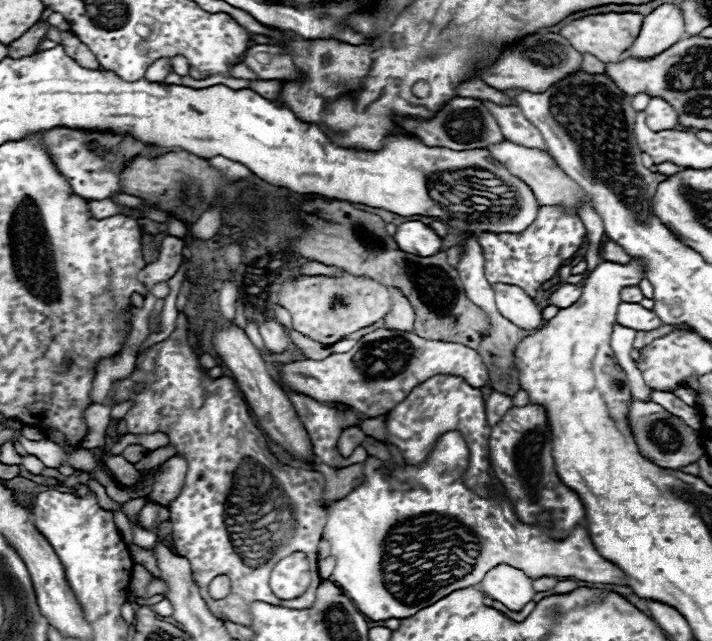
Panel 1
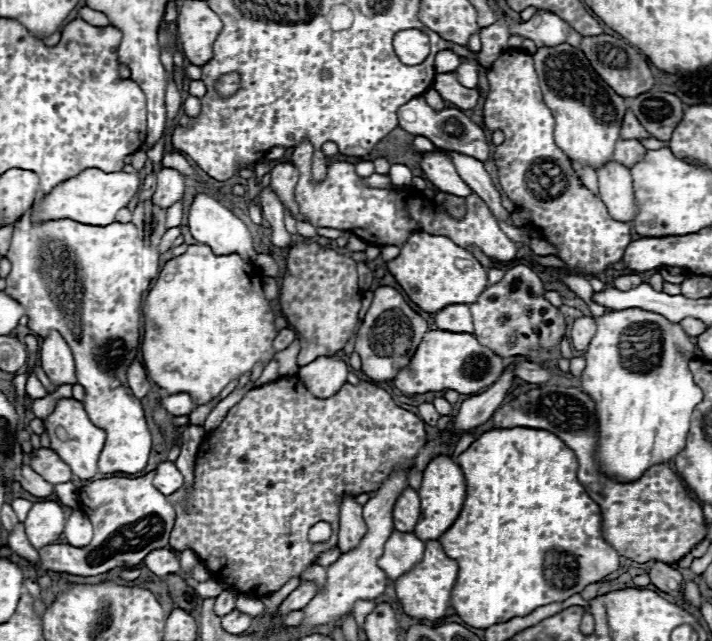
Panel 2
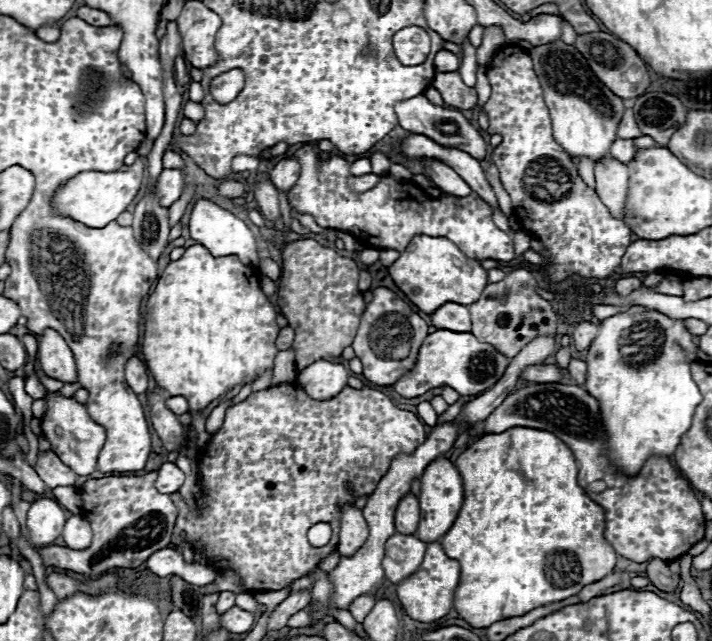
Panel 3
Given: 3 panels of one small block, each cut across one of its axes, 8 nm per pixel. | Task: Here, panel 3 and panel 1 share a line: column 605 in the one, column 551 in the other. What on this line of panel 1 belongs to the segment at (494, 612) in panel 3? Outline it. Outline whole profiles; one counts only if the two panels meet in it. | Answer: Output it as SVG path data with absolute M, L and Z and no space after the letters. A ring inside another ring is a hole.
M446 432L438 438L436 446L432 448L432 452L428 454L428 458L420 464L420 466L410 466L410 464L392 464L392 472L390 474L382 474L384 470L384 464L382 460L378 460L376 456L368 456L366 462L364 462L364 482L354 488L348 496L336 500L336 502L324 502L324 510L326 510L326 526L322 528L322 540L326 540L330 544L330 556L336 558L336 568L332 572L332 580L346 592L346 596L356 604L356 608L372 618L372 620L388 620L388 618L408 618L408 616L414 616L418 610L438 602L440 598L448 596L450 592L454 590L462 590L462 588L468 588L468 586L476 586L482 582L482 578L492 570L496 568L498 564L508 564L508 566L514 566L518 570L522 570L530 580L536 580L536 578L542 578L542 576L554 576L554 578L574 578L574 580L584 580L584 582L596 582L596 584L616 584L616 586L626 586L626 574L612 562L608 562L606 558L602 558L598 554L598 550L594 548L590 536L588 536L588 530L578 524L564 540L552 540L548 536L550 528L552 528L552 522L550 522L550 512L542 512L538 518L536 518L536 524L524 524L518 520L516 516L516 510L514 506L498 492L492 492L490 496L482 498L478 494L470 494L472 490L468 490L468 494L454 494L456 492L456 486L458 484L464 484L462 482L462 476L468 468L468 458L470 458L470 450L464 442L464 438L460 436L460 432Z

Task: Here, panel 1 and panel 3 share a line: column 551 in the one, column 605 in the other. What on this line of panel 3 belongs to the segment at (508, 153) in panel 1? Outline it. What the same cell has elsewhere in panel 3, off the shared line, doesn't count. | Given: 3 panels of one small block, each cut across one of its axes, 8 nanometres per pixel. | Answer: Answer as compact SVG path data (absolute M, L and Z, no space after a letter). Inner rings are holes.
M604 156L602 160L596 162L594 176L596 176L596 194L608 206L608 210L620 218L628 192L626 164L618 162L616 158Z

